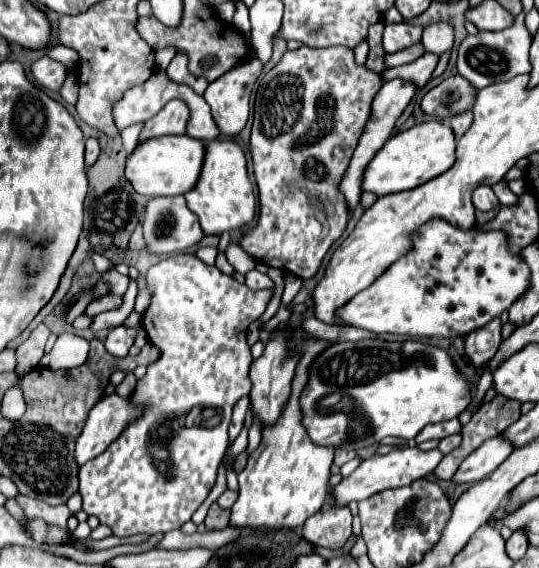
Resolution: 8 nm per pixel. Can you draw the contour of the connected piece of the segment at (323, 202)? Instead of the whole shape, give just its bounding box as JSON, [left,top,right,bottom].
[239,45,383,279]

